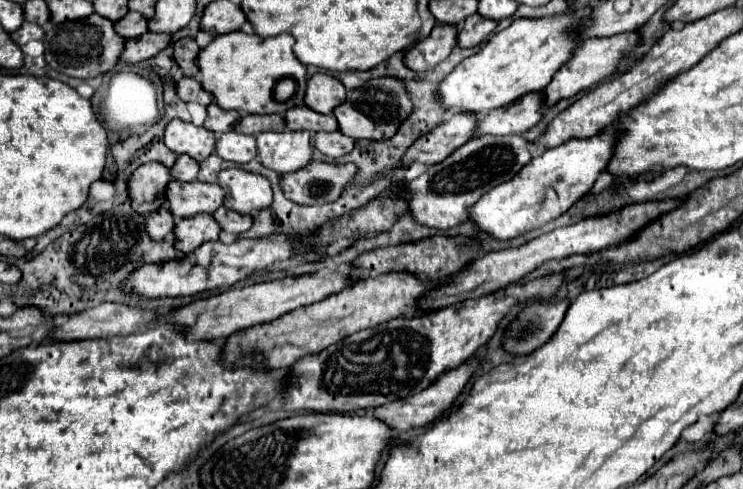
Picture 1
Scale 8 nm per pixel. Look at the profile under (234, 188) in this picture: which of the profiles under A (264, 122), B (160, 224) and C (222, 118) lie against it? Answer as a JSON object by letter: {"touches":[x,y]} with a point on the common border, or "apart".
{"A":"apart","B":"apart","C":"apart"}

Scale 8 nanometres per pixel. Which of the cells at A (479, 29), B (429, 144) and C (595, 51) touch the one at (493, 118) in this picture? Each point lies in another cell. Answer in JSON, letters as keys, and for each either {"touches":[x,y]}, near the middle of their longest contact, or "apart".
{"A":"apart","B":{"touches":[475,126]},"C":{"touches":[542,100]}}

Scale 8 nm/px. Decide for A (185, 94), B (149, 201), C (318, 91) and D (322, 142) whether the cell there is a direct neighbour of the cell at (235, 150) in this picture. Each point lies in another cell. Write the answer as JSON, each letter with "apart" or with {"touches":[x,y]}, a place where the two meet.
{"A":"apart","B":"apart","C":"apart","D":"apart"}

